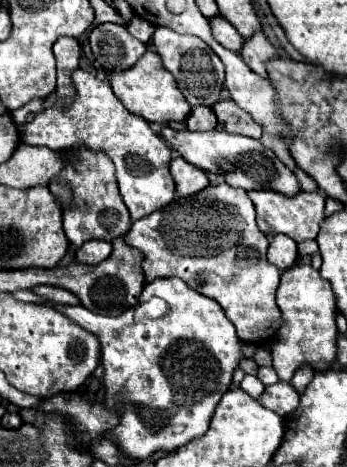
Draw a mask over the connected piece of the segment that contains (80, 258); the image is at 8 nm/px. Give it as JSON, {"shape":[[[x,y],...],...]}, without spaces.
{"shape":[[[86,241],[78,251],[76,251],[76,261],[86,263],[86,265],[98,265],[104,259],[108,259],[112,253],[112,245],[106,241]]]}

